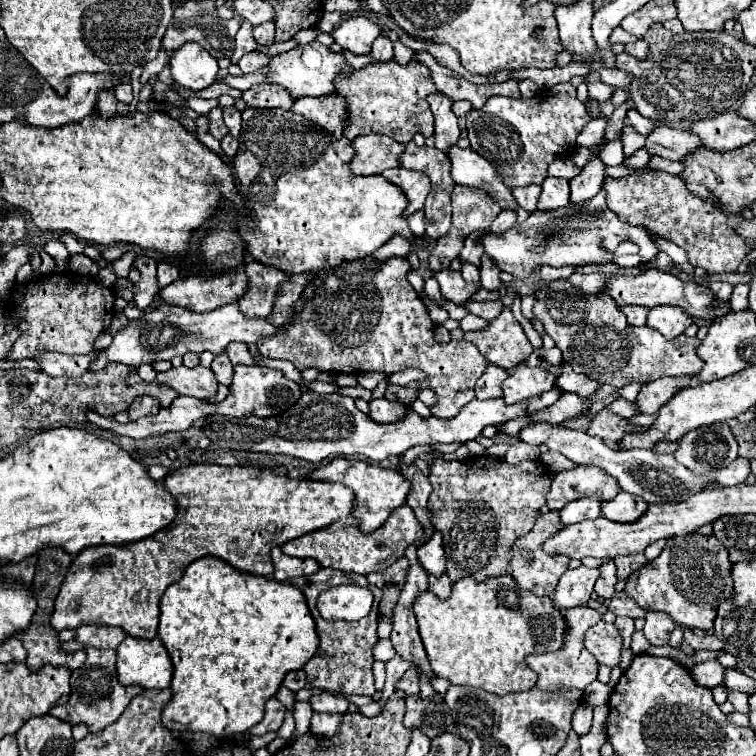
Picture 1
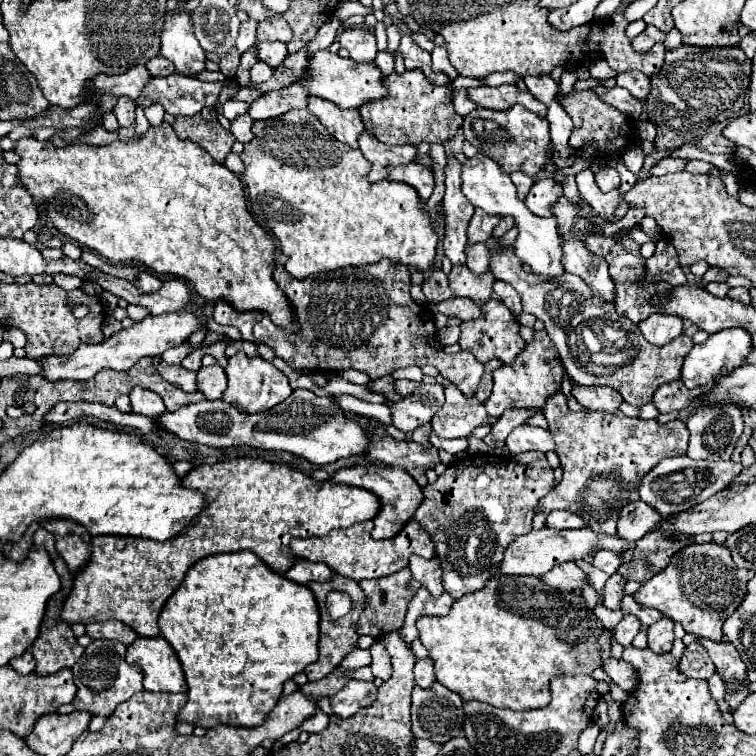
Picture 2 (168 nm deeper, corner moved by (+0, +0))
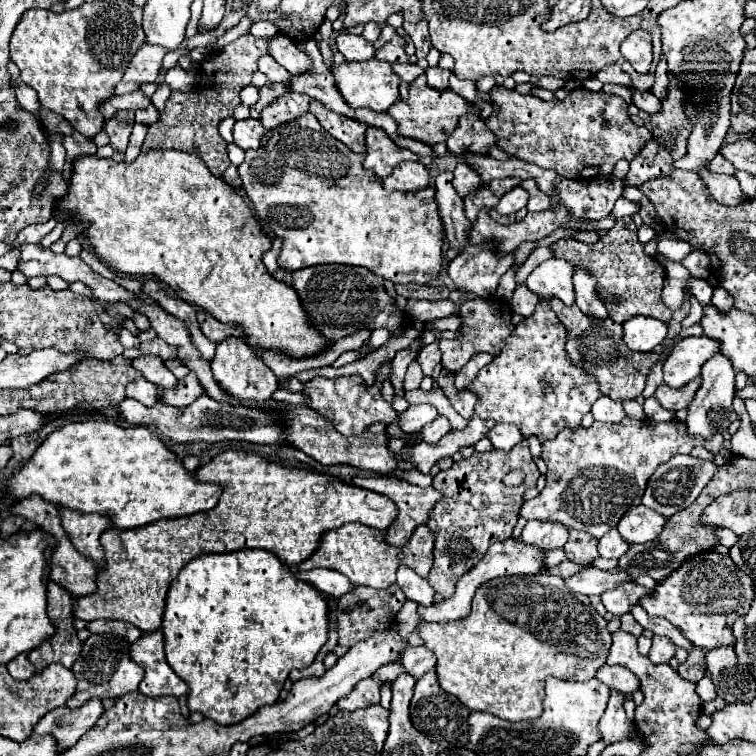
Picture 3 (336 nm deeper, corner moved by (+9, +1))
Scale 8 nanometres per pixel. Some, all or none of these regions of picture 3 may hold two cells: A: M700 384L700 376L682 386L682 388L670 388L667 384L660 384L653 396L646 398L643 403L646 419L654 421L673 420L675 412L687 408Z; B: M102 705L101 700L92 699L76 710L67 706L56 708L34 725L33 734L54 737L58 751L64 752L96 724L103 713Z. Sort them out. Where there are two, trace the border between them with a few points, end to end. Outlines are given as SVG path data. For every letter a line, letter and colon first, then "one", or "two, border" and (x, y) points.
A: two, border (653, 396), (662, 407), (674, 412)
B: one

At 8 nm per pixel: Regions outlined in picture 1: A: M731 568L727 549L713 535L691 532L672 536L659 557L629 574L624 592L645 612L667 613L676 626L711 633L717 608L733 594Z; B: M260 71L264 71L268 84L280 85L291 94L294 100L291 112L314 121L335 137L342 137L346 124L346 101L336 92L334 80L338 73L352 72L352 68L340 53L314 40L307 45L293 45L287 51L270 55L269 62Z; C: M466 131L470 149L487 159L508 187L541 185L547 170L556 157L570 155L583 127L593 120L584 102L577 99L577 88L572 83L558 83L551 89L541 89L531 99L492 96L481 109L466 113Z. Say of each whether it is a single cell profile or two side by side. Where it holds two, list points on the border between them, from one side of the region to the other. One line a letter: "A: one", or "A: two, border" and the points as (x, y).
A: one
B: two, border (335, 92), (320, 96), (300, 96), (294, 100)
C: one

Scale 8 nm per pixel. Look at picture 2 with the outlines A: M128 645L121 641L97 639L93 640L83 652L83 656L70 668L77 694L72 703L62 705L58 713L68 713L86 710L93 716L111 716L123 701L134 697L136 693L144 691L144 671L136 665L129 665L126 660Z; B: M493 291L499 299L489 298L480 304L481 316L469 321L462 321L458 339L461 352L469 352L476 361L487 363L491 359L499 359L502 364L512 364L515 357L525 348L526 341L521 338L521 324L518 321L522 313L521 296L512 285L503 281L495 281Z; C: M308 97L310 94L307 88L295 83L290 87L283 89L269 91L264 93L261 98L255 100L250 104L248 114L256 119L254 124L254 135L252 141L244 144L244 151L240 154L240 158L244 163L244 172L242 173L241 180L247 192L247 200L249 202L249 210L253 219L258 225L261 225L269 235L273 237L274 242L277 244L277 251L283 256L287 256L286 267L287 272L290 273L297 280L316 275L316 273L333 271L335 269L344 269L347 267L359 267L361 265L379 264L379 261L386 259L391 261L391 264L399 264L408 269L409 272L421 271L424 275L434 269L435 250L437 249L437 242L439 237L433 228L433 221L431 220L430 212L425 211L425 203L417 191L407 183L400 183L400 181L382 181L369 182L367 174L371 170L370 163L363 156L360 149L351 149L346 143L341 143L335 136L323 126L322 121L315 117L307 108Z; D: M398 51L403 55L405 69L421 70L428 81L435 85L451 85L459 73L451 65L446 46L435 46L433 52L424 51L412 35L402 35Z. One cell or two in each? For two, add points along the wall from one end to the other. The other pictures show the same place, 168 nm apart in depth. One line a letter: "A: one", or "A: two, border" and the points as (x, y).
A: one
B: two, border (498, 299), (508, 309), (517, 320)
C: two, border (305, 109), (295, 108), (282, 115), (256, 121)
D: two, border (431, 54), (432, 70), (434, 72), (442, 72), (448, 78), (450, 84)

